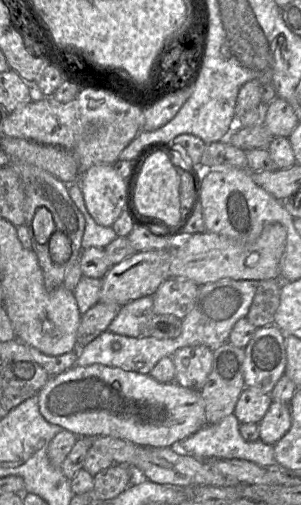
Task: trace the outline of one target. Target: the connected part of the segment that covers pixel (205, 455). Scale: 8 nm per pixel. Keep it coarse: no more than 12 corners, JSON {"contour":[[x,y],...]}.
{"contour":[[232,413],[180,442],[199,459],[277,465],[273,445],[249,442]]}

